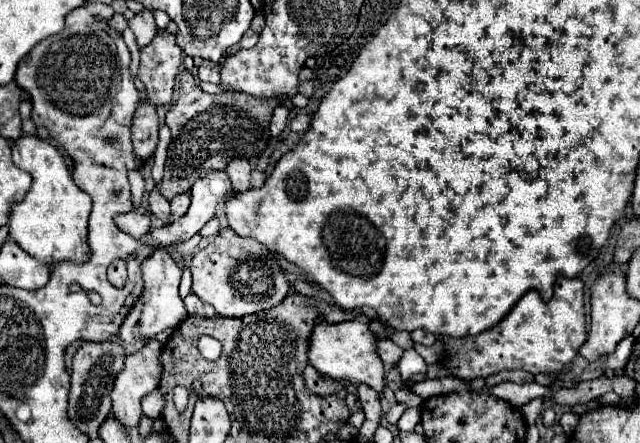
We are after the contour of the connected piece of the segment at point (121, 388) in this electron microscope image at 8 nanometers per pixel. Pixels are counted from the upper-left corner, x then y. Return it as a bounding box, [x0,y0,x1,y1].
[111,341,161,427]

